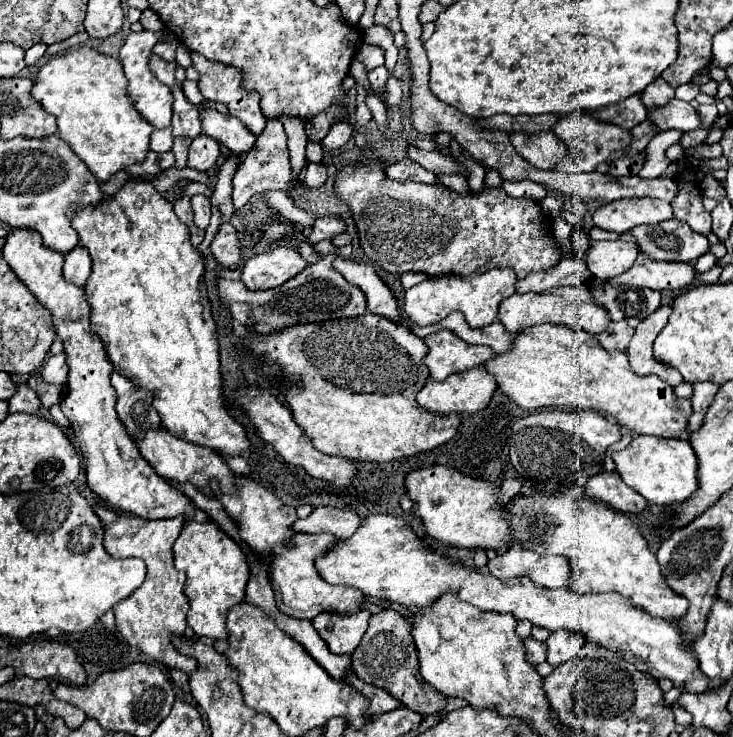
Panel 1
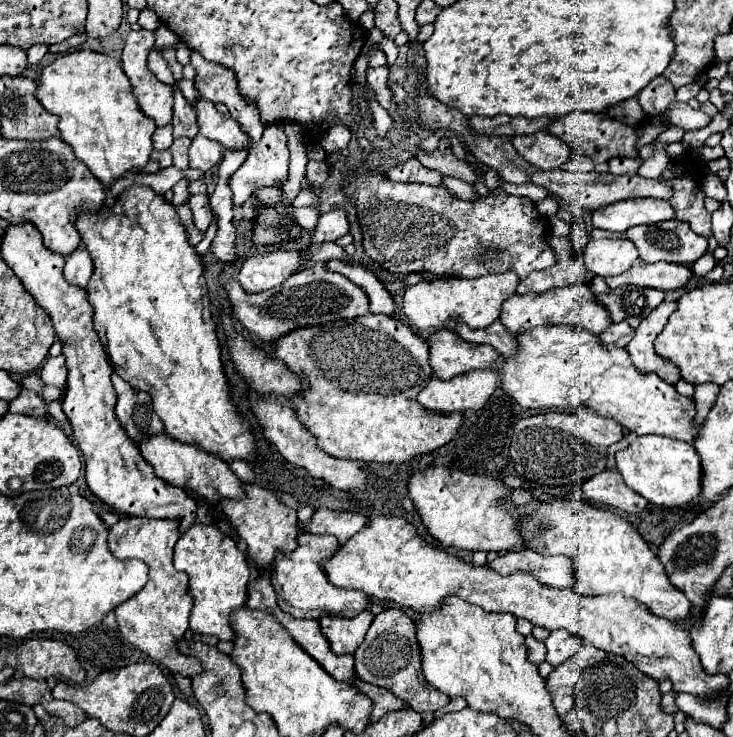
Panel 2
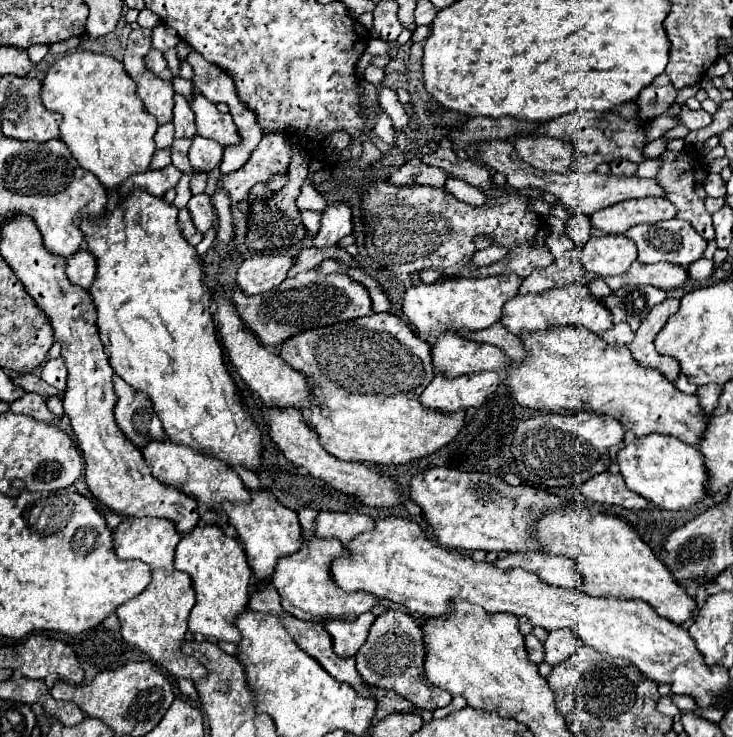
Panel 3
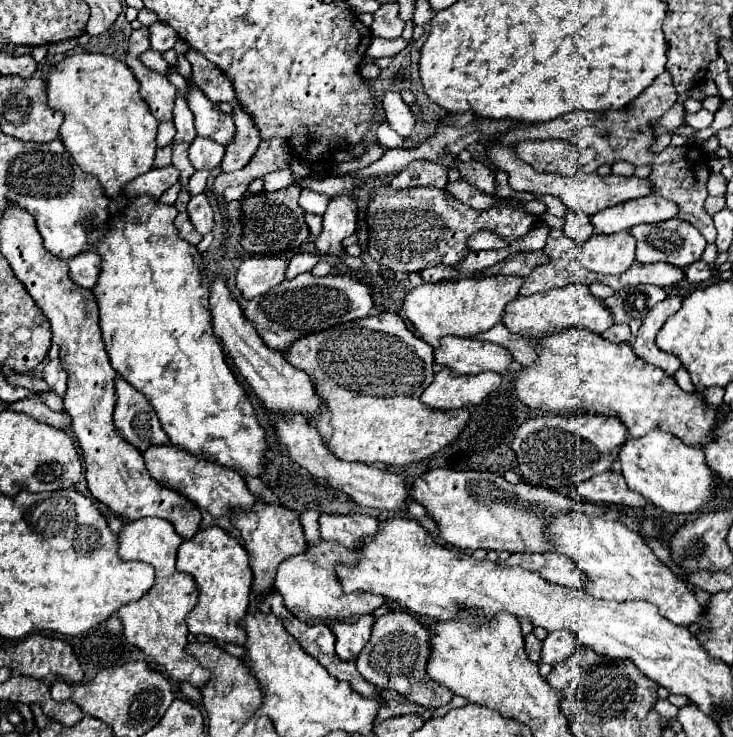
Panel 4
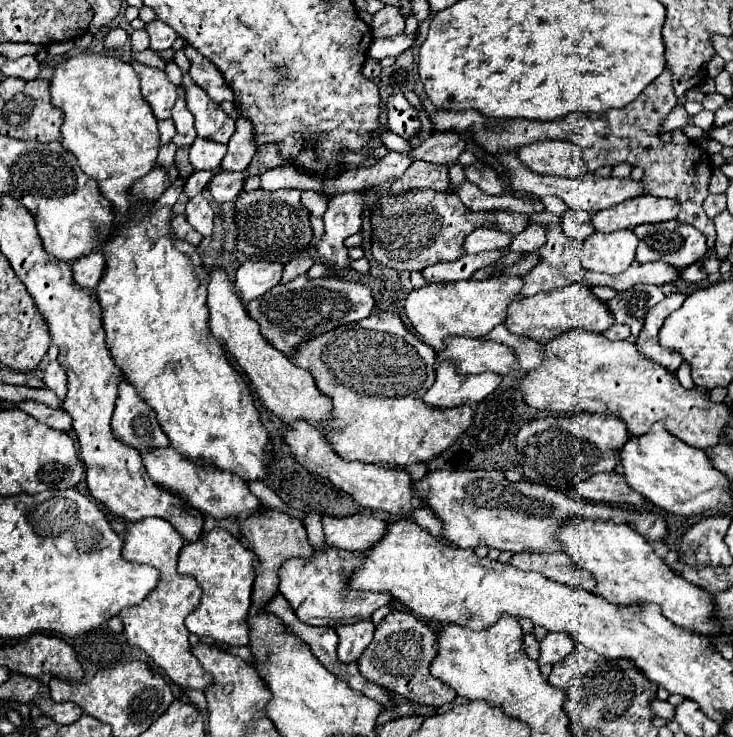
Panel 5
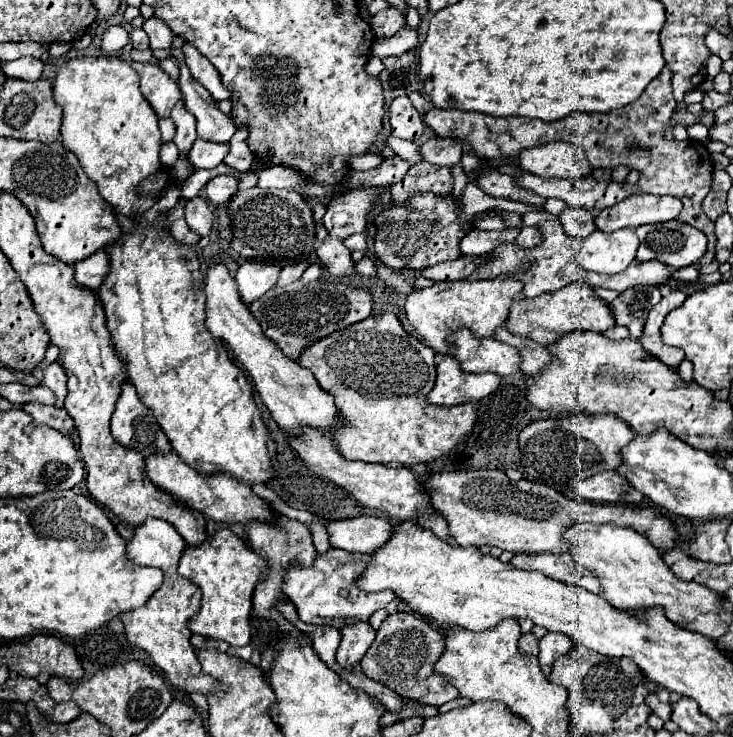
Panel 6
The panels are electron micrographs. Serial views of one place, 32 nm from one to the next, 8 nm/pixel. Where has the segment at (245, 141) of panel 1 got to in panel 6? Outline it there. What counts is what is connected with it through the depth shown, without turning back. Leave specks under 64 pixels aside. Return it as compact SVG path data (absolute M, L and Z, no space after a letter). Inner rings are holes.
M170 56L170 60L180 70L178 86L182 90L186 110L192 112L198 120L198 136L210 142L228 142L236 132L230 116L218 110L218 102L210 96L210 92L206 92L206 88L198 80L190 76L186 64L182 64L176 56Z

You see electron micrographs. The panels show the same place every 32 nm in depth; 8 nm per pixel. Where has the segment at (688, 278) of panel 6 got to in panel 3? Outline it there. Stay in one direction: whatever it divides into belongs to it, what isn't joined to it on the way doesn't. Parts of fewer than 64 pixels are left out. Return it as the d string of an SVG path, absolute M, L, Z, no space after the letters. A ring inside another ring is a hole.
M700 258L698 262L690 264L688 266L688 278L690 280L708 280L714 272L714 262L712 260L706 260L706 258Z

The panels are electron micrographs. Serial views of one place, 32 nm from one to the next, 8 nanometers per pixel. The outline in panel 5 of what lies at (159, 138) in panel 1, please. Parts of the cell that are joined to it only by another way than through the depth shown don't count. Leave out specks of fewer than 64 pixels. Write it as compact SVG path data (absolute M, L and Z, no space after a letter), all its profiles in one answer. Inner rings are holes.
M160 120L158 128L160 128L160 144L168 144L176 134L176 128L174 128L172 120Z

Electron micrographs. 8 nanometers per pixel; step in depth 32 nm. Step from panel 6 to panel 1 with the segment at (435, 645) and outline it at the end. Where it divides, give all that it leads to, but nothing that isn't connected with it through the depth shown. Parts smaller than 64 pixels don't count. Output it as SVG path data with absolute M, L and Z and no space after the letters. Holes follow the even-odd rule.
M382 610L374 614L360 646L352 654L352 660L354 660L352 670L364 682L388 690L406 708L412 708L414 712L420 712L420 714L436 714L446 706L448 698L422 680L418 650L414 646L414 638L410 630L412 630L410 618L402 616L396 610Z

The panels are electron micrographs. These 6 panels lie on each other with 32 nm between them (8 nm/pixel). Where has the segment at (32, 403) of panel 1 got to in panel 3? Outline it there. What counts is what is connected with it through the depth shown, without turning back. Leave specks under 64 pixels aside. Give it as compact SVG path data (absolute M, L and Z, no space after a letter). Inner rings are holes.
M26 394L26 396L22 396L22 400L16 400L16 402L10 404L10 410L16 412L16 414L28 414L28 416L40 420L40 422L48 422L48 424L54 424L54 426L58 426L58 424L64 422L64 416L52 414L48 410L44 398L38 396L38 394Z

